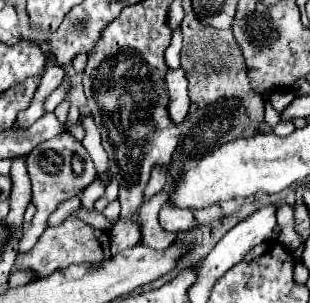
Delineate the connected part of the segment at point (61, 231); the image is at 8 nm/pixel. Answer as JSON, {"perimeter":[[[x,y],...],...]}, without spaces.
{"perimeter":[[[66,218],[60,226],[46,228],[44,234],[38,238],[36,246],[28,252],[16,258],[18,270],[30,270],[36,276],[48,276],[56,270],[62,270],[72,264],[102,264],[110,258],[110,236],[106,232],[100,232],[78,218]]]}

